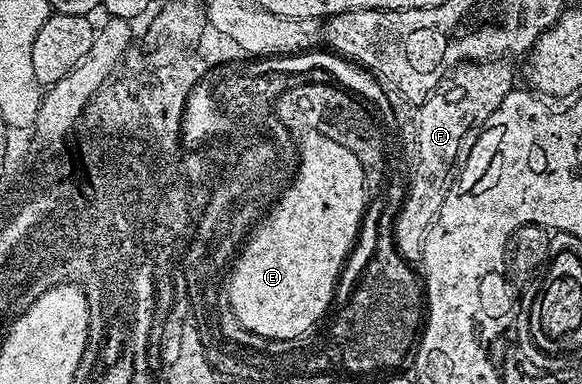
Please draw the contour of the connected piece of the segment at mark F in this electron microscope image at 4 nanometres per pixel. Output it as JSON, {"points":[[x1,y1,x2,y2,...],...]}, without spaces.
{"points":[[460,61,430,92,428,100,419,104,414,134,419,159,416,160,411,199,408,199,405,211,396,215,394,224,396,247,404,259,416,261,423,256,424,238,428,236,437,212,442,209,448,190,456,182,457,166,463,164,478,132,513,87,512,73,506,67,491,67,488,61]]}

